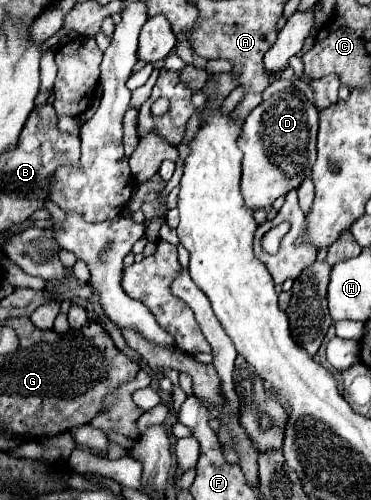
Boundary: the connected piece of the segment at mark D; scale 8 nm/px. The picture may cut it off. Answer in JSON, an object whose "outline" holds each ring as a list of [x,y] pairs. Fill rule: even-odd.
{"outline":[[[295,88],[273,94],[273,104],[259,104],[243,124],[239,136],[239,148],[243,152],[243,178],[241,194],[245,206],[251,210],[269,208],[279,196],[287,194],[293,188],[311,176],[311,168],[317,158],[315,138],[317,138],[317,120],[319,112],[313,104],[305,104],[305,98],[299,98]]]}

